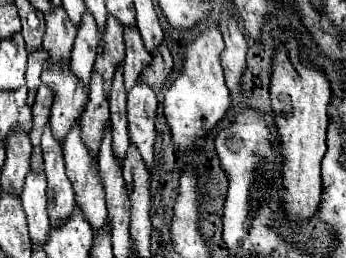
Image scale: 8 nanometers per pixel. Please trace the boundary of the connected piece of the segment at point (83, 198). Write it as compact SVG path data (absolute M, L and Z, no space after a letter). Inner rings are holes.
M77 124L63 142L65 170L69 182L73 184L75 202L81 208L85 220L91 224L93 232L97 234L107 224L105 190L101 188L101 180L97 178L97 164L89 156L89 150L85 148L79 136L81 136L81 128Z

